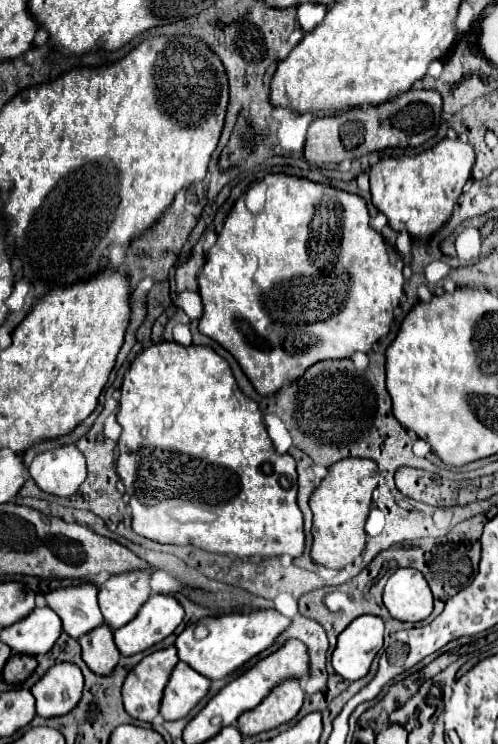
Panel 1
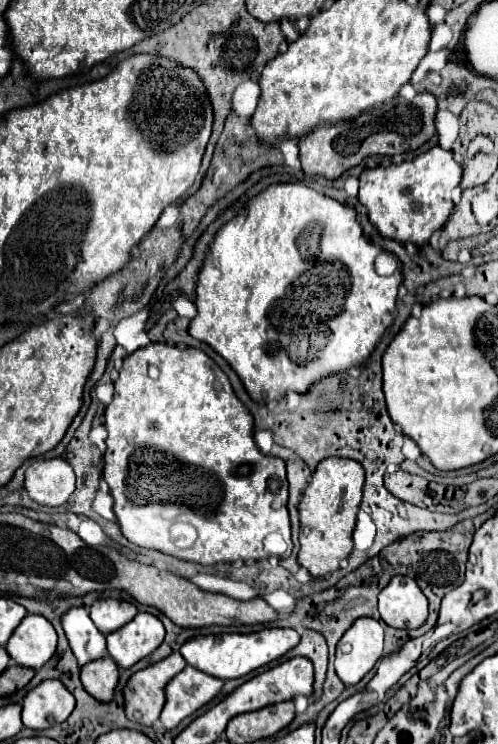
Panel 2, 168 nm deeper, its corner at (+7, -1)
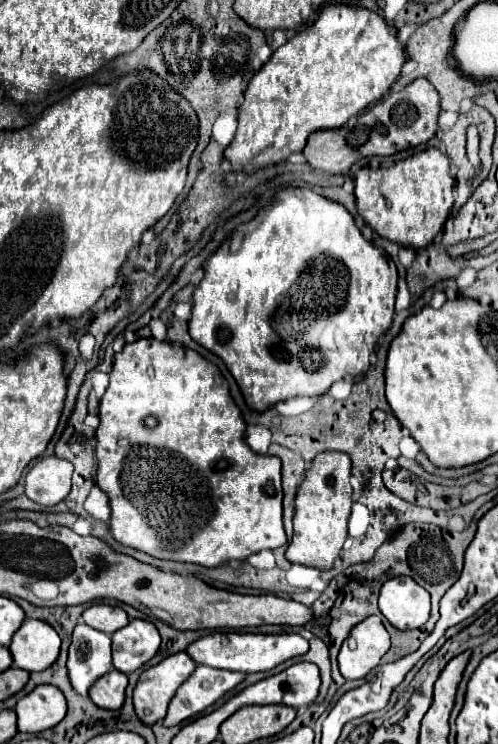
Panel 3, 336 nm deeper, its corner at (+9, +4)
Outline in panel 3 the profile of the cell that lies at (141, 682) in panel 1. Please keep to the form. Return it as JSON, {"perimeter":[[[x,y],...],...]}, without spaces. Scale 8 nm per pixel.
{"perimeter":[[[173,654],[161,660],[159,664],[147,668],[133,690],[133,706],[137,718],[151,726],[157,720],[163,720],[167,714],[167,704],[173,698],[181,682],[195,670],[195,662],[183,654]]]}

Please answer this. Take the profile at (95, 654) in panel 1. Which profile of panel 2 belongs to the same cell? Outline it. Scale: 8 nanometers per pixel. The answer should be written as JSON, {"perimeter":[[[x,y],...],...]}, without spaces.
{"perimeter":[[[111,657],[101,659],[101,663],[89,663],[89,667],[81,669],[81,683],[91,697],[101,703],[109,703],[119,683],[119,667]]]}

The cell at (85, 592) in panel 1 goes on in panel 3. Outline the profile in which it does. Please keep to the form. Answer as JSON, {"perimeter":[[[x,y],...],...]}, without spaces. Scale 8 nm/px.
{"perimeter":[[[83,622],[73,630],[73,640],[69,646],[69,680],[71,686],[87,696],[93,680],[111,670],[111,638]]]}

